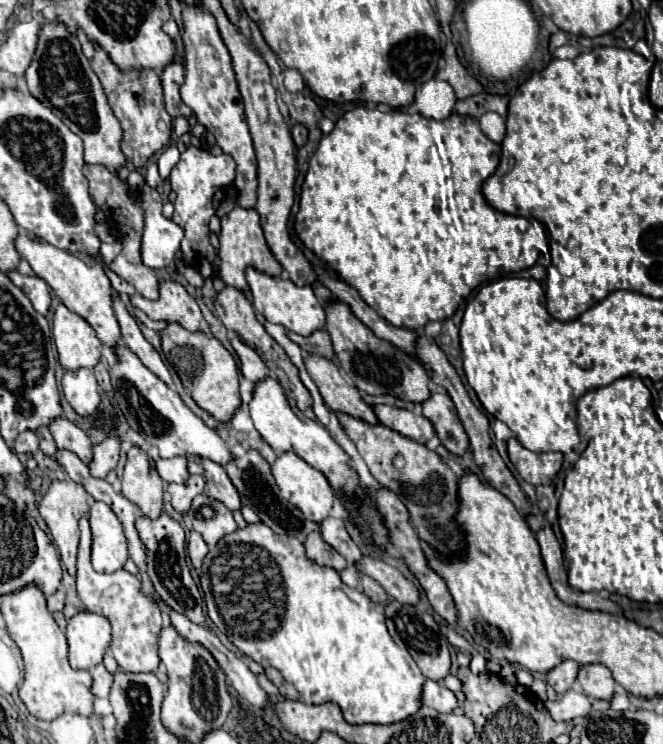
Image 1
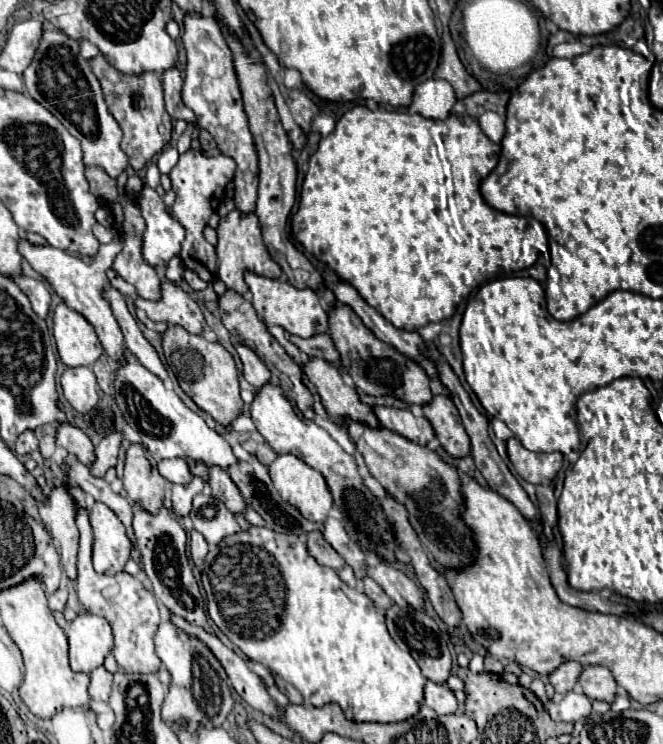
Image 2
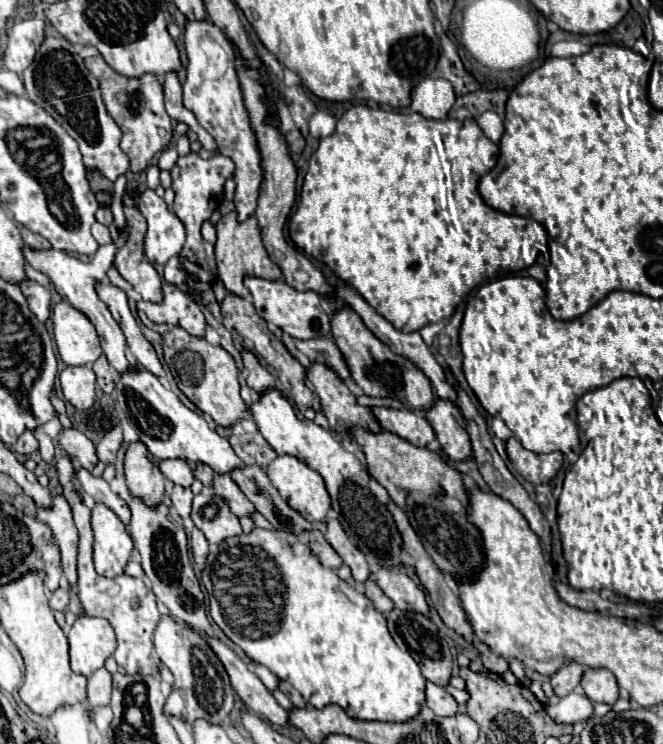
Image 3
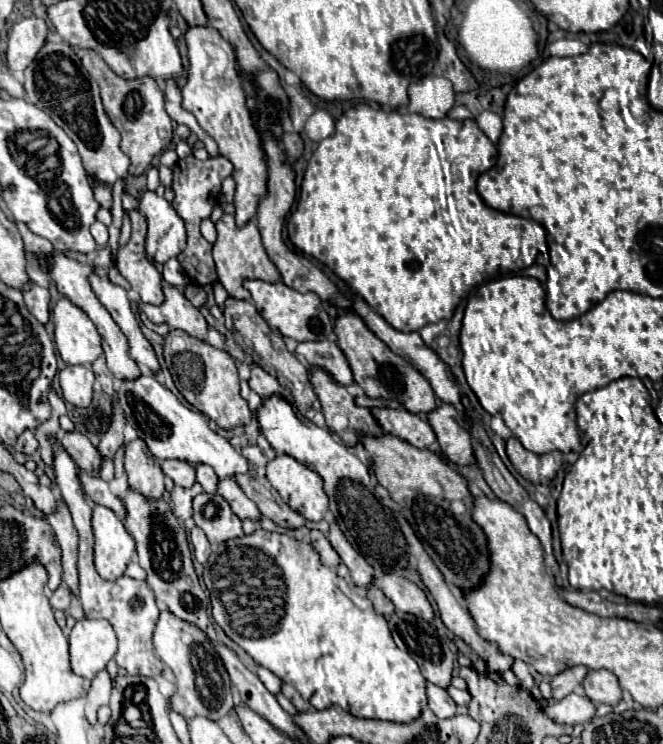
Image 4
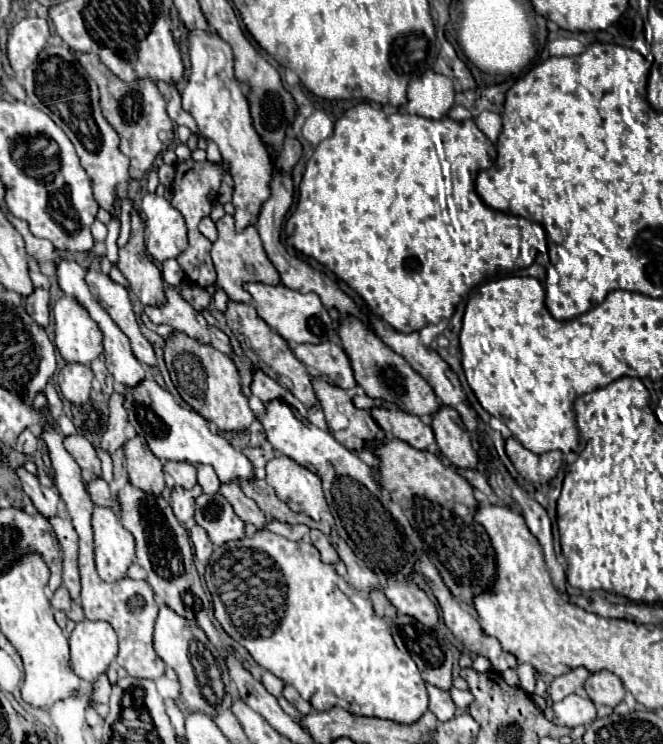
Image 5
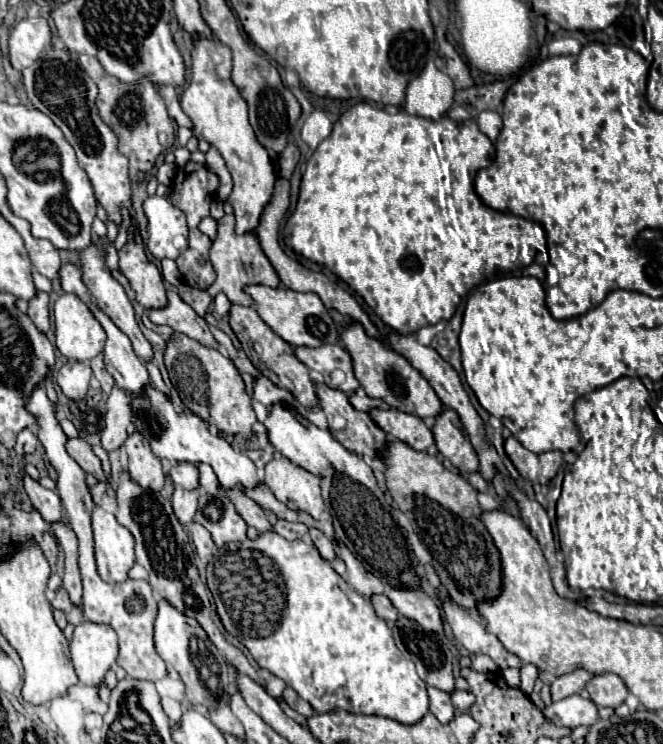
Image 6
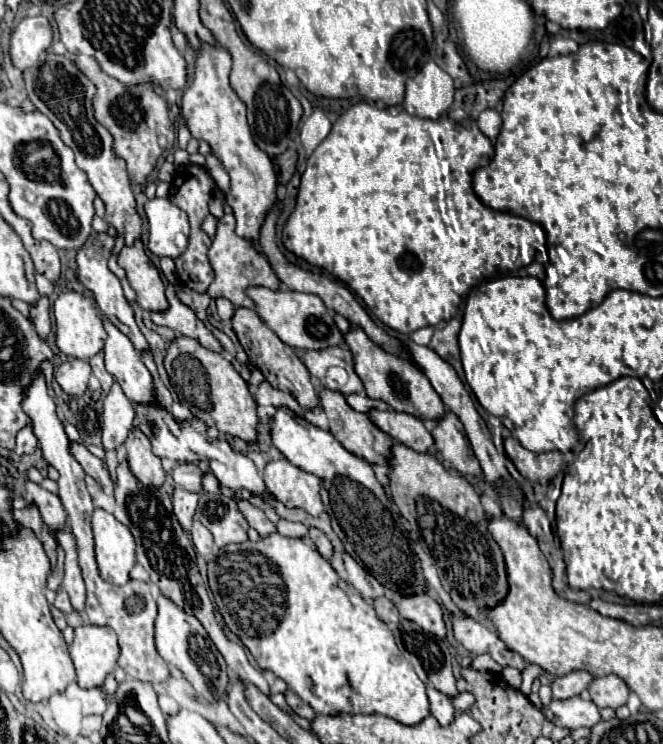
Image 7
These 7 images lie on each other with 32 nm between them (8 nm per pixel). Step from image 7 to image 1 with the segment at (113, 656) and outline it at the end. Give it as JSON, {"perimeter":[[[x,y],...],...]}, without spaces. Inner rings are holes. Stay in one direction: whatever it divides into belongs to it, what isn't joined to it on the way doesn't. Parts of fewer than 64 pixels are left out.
{"perimeter":[[[78,612],[68,620],[66,638],[70,646],[70,666],[90,670],[100,664],[110,648],[110,622],[92,612]]]}

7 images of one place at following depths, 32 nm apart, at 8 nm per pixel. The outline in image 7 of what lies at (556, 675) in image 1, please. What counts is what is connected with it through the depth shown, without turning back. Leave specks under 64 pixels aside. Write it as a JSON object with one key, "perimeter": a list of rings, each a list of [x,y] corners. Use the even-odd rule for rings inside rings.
{"perimeter":[[[574,670],[566,676],[556,678],[556,682],[552,684],[552,694],[554,700],[566,700],[572,696],[578,696],[580,692],[584,692],[588,688],[588,684],[594,680],[592,674],[588,674],[586,670]]]}

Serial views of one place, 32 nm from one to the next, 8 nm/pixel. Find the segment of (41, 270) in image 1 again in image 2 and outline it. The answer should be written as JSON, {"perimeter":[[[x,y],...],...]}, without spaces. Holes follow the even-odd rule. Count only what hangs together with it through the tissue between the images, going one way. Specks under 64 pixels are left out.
{"perimeter":[[[120,237],[115,238],[108,244],[100,245],[100,252],[94,256],[94,260],[90,264],[84,264],[80,258],[64,252],[64,250],[58,250],[58,248],[52,248],[52,246],[34,246],[30,244],[26,238],[20,240],[20,254],[28,260],[28,264],[40,272],[50,284],[52,288],[56,290],[56,294],[70,306],[74,308],[76,312],[80,312],[94,328],[96,328],[96,334],[102,342],[102,348],[104,352],[114,360],[116,366],[124,364],[124,336],[120,332],[120,326],[108,306],[108,302],[102,298],[102,290],[108,288],[108,278],[106,278],[106,270],[112,266],[112,260],[116,258],[116,254],[122,250],[123,239]]]}

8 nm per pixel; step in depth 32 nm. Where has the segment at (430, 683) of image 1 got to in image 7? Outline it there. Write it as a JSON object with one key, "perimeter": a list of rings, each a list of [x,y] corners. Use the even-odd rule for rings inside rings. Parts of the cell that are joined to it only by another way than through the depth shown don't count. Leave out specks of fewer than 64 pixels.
{"perimeter":[[[428,688],[428,700],[430,700],[430,714],[440,722],[440,726],[448,726],[454,720],[452,700],[434,688]]]}

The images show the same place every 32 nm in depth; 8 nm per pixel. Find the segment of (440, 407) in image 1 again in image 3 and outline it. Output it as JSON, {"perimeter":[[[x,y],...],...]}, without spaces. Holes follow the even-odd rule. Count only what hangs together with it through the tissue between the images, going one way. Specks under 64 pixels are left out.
{"perimeter":[[[436,398],[436,404],[426,412],[426,420],[434,428],[436,438],[450,460],[460,462],[472,458],[470,436],[466,432],[464,418],[454,402]]]}

